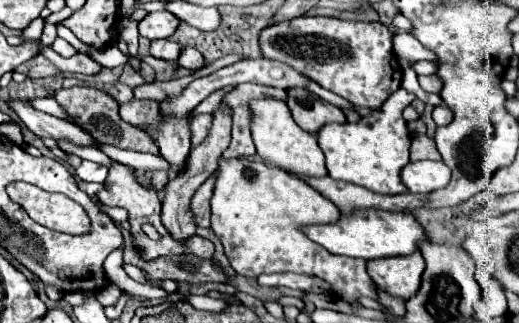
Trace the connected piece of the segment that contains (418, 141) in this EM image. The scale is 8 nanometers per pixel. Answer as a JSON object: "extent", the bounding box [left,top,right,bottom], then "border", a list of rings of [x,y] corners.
{"extent":[410,136,440,160],"border":[[[414,136],[410,144],[410,160],[440,160],[436,144],[428,136]]]}

